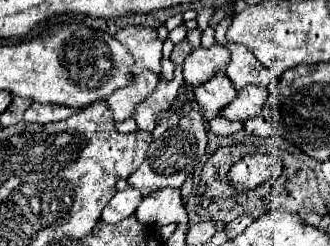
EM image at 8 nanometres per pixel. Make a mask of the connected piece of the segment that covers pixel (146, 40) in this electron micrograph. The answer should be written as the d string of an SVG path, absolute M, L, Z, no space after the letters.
M127 26L115 34L115 38L131 52L135 64L133 74L141 74L151 70L155 74L161 72L161 46L163 42L157 38L157 32L141 26Z

